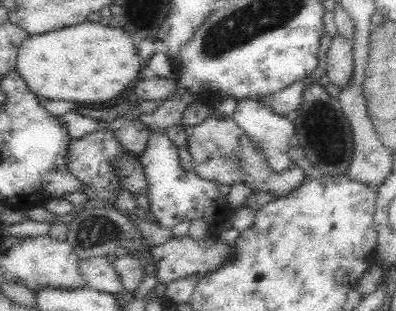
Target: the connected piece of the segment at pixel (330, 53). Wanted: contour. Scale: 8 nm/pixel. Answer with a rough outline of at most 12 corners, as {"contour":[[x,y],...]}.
{"contour":[[339,33],[326,52],[326,75],[345,88],[353,74],[352,43]]}

